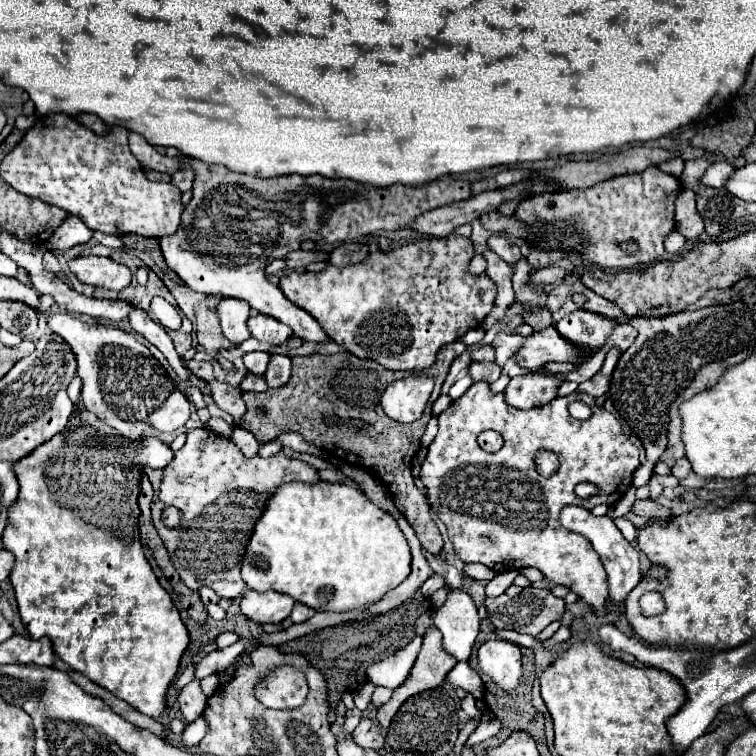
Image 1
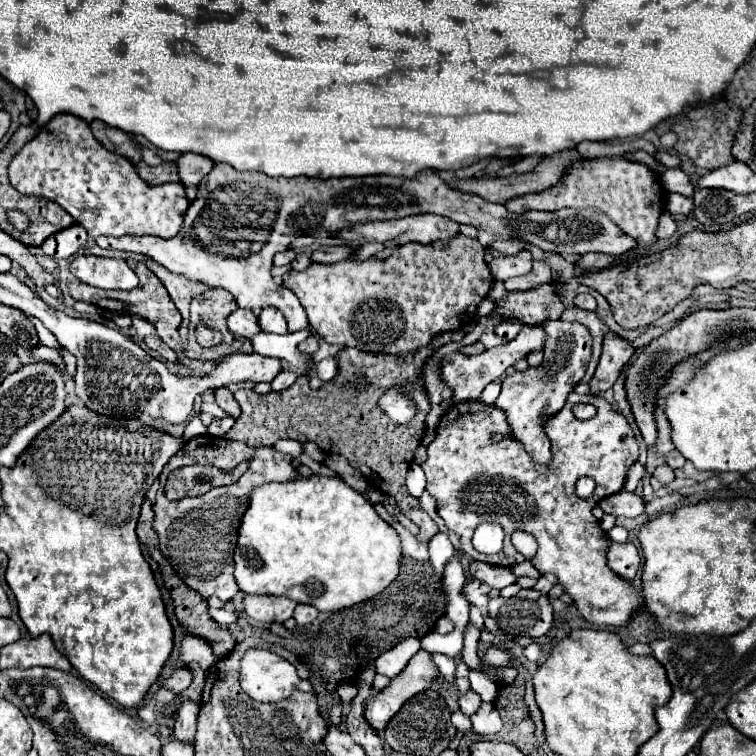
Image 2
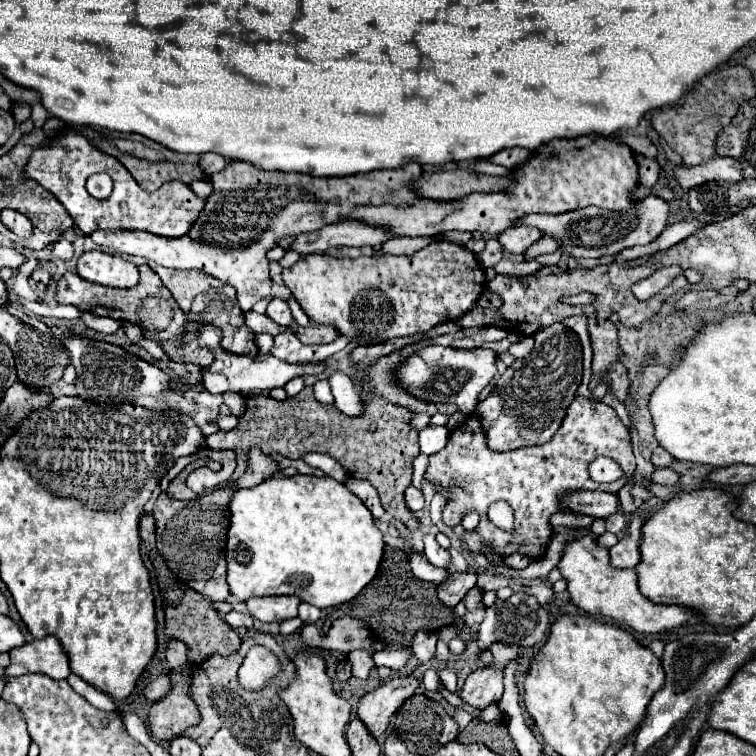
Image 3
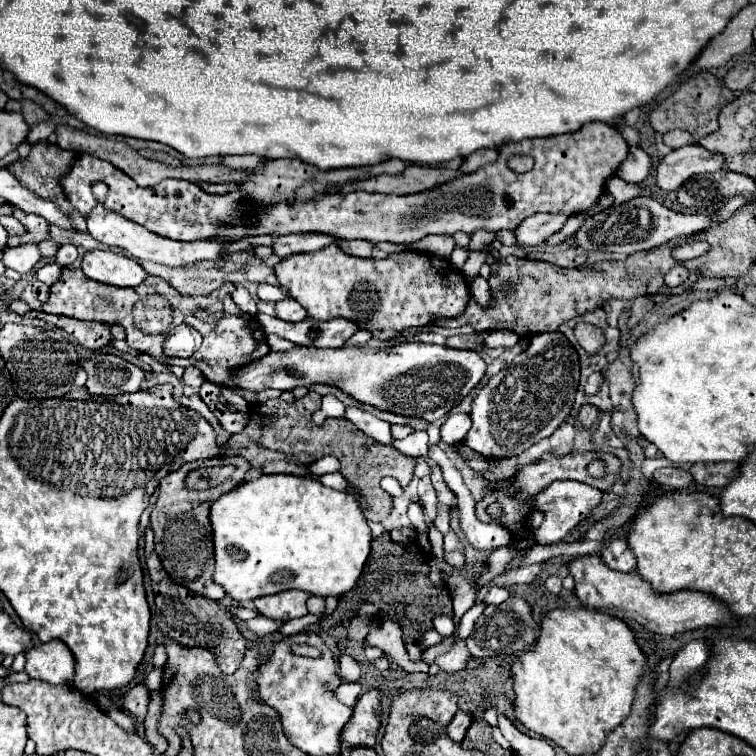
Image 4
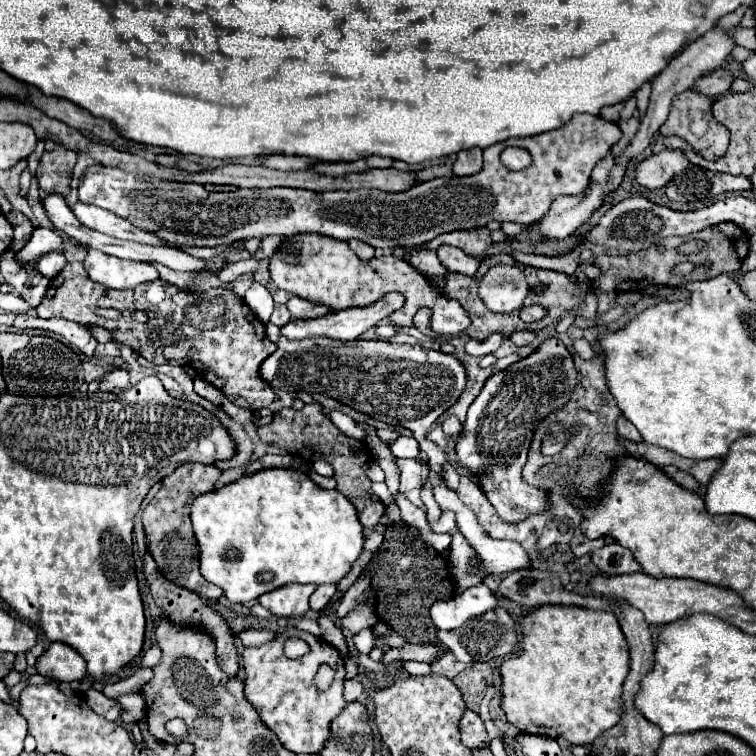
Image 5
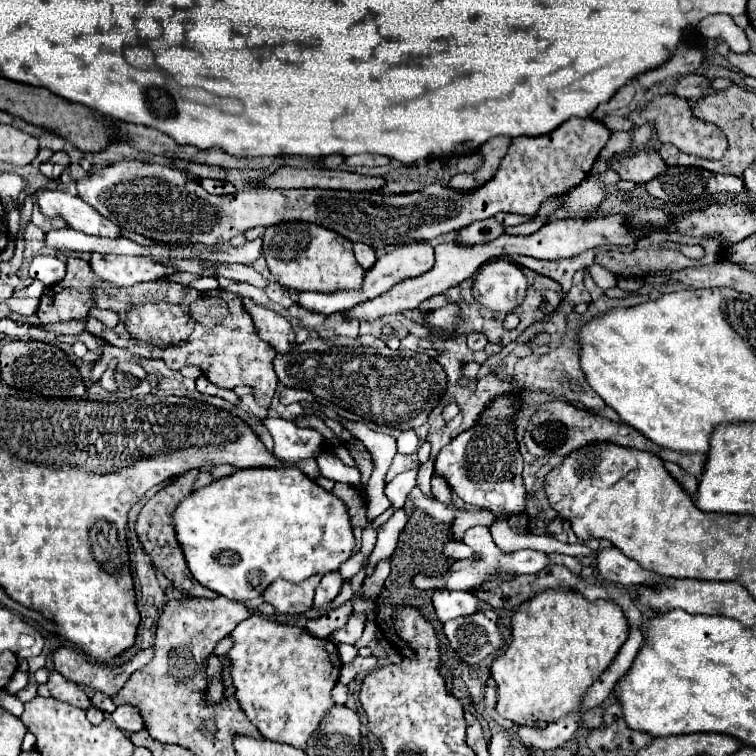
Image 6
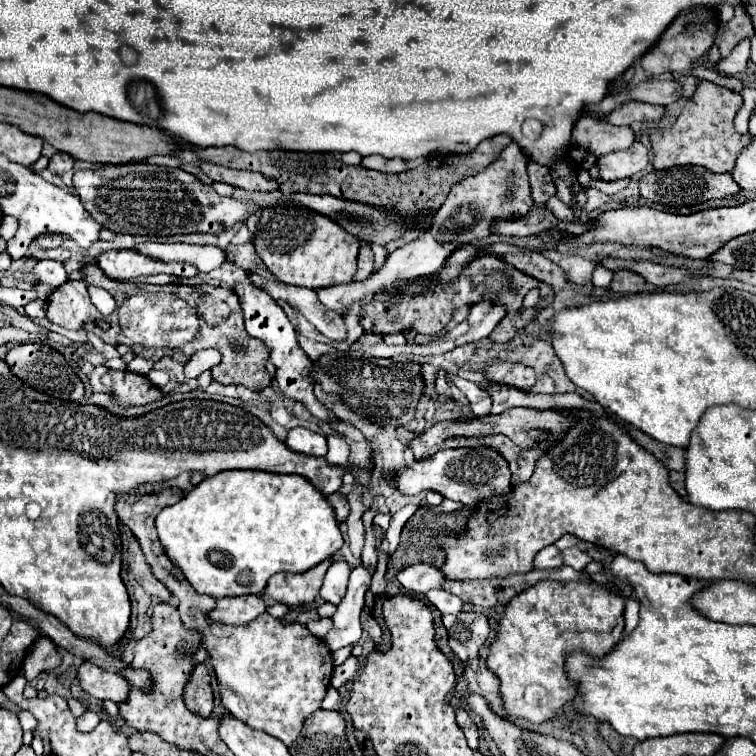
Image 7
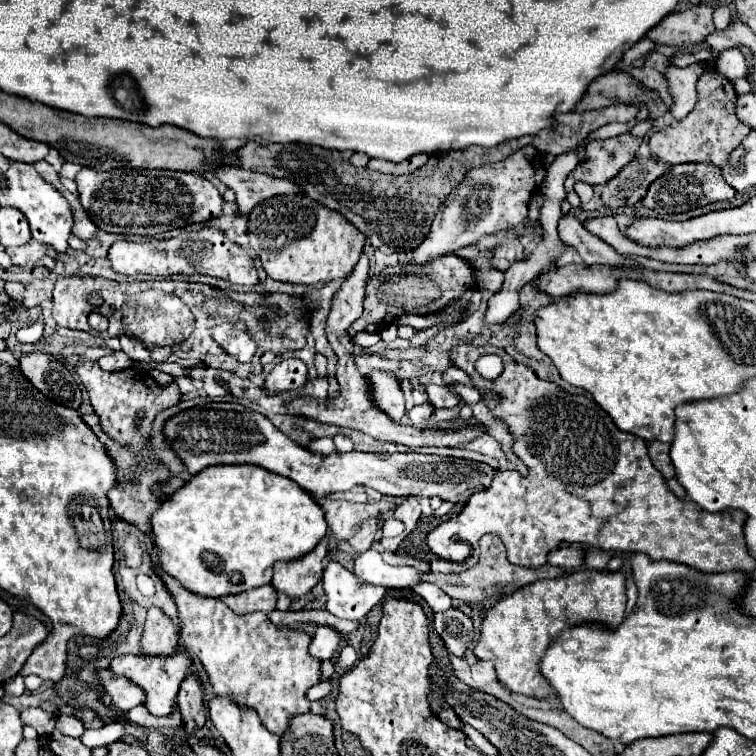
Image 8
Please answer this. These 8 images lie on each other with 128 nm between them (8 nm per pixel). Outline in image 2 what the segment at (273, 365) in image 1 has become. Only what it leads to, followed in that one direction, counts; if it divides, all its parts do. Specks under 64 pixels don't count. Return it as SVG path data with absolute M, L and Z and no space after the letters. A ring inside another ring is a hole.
M282 370L274 380L272 380L272 390L286 390L294 384L296 380L296 372L290 372L290 370Z

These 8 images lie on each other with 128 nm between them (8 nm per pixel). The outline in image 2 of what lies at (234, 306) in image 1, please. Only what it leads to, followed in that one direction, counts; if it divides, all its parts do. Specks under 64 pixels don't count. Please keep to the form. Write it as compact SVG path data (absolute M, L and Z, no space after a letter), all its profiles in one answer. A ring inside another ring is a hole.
M238 308L234 310L228 318L228 330L234 334L234 336L242 336L242 338L254 338L258 332L260 332L260 326L256 324L256 316L252 310L248 308Z

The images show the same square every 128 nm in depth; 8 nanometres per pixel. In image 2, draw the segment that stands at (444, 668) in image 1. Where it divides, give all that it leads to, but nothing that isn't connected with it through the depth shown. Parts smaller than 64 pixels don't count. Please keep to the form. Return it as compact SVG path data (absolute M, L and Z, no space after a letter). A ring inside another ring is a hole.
M418 650L408 666L372 700L366 702L364 716L372 728L384 730L390 718L402 708L402 704L418 692L424 692L432 682L438 680L438 666L432 662L432 654Z

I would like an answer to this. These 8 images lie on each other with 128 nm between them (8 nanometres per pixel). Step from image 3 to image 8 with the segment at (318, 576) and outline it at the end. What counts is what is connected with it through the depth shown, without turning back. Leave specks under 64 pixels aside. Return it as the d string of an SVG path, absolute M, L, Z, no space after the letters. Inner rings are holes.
M312 438L310 444L308 444L308 448L310 448L311 452L322 456L327 456L335 452L335 445L330 438ZM238 464L238 466L212 466L206 468L204 472L192 476L184 488L180 488L178 492L174 492L152 516L152 530L156 536L156 546L158 546L158 556L160 556L160 566L164 568L164 572L168 572L170 576L174 576L186 590L198 594L198 596L210 596L210 598L218 598L224 594L240 594L252 588L260 588L264 584L270 584L272 580L272 566L278 560L290 562L290 560L298 560L302 556L306 556L308 552L312 552L318 542L322 538L326 538L328 534L328 524L324 518L324 510L322 506L314 500L314 496L310 492L304 492L304 488L300 488L294 480L288 480L280 474L270 474L268 470L262 470L260 466L246 466L246 464Z

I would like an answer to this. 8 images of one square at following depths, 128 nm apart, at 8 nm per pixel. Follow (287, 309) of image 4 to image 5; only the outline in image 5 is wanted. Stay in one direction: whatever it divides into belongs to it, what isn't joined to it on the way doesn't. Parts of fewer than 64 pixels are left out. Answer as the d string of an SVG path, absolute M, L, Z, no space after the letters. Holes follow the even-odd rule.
M292 296L292 298L286 302L286 308L288 308L288 312L290 312L294 318L302 318L302 320L320 318L320 316L326 316L326 314L328 314L328 308L320 308L320 306L316 306L316 304L308 304L308 300L300 300L298 296Z

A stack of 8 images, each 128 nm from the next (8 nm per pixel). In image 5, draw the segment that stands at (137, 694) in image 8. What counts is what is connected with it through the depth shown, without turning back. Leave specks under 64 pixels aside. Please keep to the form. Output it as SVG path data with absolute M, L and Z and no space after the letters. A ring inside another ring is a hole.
M52 642L48 650L36 660L36 670L40 676L54 680L54 682L76 682L84 678L86 662L84 658L62 642ZM152 646L152 648L144 654L144 658L142 658L142 666L144 666L144 668L152 668L152 666L156 666L156 664L160 662L160 658L162 658L160 648L158 648L158 646Z

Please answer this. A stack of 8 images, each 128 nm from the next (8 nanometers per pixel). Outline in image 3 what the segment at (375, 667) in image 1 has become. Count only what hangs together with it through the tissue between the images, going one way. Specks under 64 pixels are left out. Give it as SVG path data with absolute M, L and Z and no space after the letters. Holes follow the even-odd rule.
M404 646L404 648L398 648L398 650L380 650L380 652L374 652L372 660L376 666L386 666L390 670L400 670L406 666L406 662L412 658L412 648L410 646Z

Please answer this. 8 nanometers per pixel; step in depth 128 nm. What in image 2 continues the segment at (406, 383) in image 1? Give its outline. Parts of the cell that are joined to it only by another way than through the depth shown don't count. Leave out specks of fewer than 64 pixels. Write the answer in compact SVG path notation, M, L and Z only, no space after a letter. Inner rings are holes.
M394 386L380 396L380 408L394 424L406 424L416 414L414 402L408 397L406 388Z

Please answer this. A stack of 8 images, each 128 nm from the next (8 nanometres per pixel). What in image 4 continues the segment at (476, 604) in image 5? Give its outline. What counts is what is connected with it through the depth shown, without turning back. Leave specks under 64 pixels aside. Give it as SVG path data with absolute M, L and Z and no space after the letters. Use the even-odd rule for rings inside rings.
M494 586L494 588L490 588L490 592L486 594L484 602L486 602L486 604L500 604L500 602L504 602L508 596L510 596L510 594L508 594L506 588L498 588L498 586ZM436 616L436 620L434 620L434 628L438 630L438 634L440 634L442 638L450 638L452 632L454 632L452 616Z

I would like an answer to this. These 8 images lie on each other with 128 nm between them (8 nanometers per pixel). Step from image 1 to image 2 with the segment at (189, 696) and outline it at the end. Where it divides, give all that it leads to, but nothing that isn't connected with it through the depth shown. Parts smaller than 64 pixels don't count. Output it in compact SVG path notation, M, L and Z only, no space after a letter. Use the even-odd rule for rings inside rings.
M182 700L178 712L176 712L176 724L174 724L174 738L192 742L196 734L196 722L198 722L200 702L196 700Z

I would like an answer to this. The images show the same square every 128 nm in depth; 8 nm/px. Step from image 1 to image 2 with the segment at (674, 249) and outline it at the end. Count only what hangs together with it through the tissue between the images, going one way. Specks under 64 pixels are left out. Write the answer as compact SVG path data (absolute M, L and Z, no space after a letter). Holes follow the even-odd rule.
M664 212L664 216L660 218L660 228L658 228L658 232L656 232L658 238L660 238L660 240L668 240L668 238L674 236L674 232L676 232L676 222L672 222L670 214Z

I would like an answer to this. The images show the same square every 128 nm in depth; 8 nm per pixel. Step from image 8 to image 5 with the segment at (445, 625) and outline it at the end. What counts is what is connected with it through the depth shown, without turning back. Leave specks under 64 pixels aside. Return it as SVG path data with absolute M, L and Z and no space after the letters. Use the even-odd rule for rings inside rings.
M494 608L488 610L476 618L470 618L466 624L462 624L458 630L452 632L442 632L438 630L438 640L454 652L454 656L460 662L488 662L494 658L502 658L514 652L518 646L518 632L516 632L518 622L506 608Z

